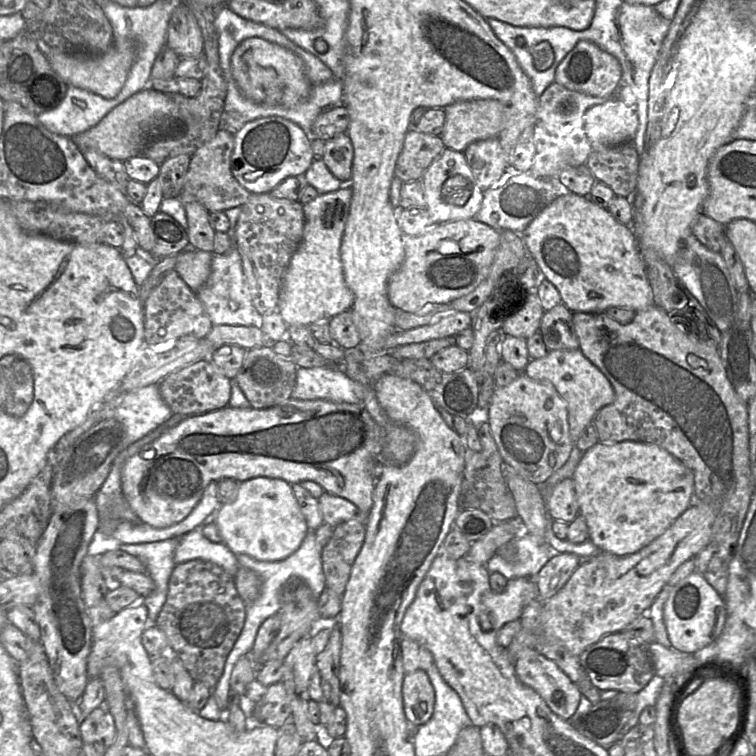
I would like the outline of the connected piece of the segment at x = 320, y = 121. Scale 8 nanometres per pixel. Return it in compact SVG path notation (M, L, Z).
M346 107L331 108L316 118L310 131L310 137L328 142L340 134L346 134L349 124L350 116Z

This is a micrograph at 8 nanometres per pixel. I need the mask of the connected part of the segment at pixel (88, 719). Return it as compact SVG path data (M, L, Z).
M104 703L80 718L79 731L83 742L100 743L108 748L114 742L116 727L107 705Z

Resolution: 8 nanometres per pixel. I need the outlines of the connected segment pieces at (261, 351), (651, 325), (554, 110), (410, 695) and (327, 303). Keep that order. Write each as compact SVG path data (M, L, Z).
M267 345L245 350L241 368L234 380L242 390L250 407L264 409L290 398L295 385L297 366L289 358L278 356Z
M657 306L635 312L632 321L621 324L604 312L574 312L572 322L583 355L609 380L615 400L594 416L599 442L635 441L655 444L681 461L694 473L694 500L710 505L717 516L709 544L693 559L698 572L724 597L729 565L736 550L743 522L754 494L749 460L748 404L736 393L727 377L718 344L687 331L690 320L669 316Z
M556 82L552 83L539 97L537 121L533 126L535 155L529 173L538 178L556 178L558 173L567 167L584 165L589 154L592 152L591 144L584 130L585 115L594 106L602 105L607 100L608 99L577 94L567 90Z
M416 670L405 673L402 699L405 717L413 728L418 728L431 718L435 692L427 672Z
M349 188L319 194L316 199L303 205L304 229L302 241L284 274L277 307L277 311L286 325L307 327L315 321L329 320L331 317L351 309L354 295L345 282L340 254L342 237L350 214L351 200L352 191Z

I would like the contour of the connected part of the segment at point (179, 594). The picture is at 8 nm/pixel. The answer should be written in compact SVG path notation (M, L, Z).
M190 559L174 565L167 597L155 625L166 635L170 654L182 661L193 681L202 682L212 690L223 673L225 660L241 631L244 618L244 602L237 593L233 577L211 561Z

